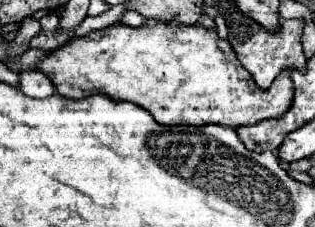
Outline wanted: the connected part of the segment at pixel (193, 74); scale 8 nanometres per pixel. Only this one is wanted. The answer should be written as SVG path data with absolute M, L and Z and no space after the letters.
M148 18L142 26L132 28L126 24L112 24L108 28L88 32L82 38L70 38L64 46L50 50L36 70L46 74L56 92L64 98L74 98L74 92L94 90L114 100L130 100L148 110L158 124L164 126L250 126L260 120L284 114L292 104L292 80L288 72L282 72L268 90L256 88L256 82L248 70L240 64L234 50L226 40L218 38L218 32L202 26L178 26L176 22L162 22Z

